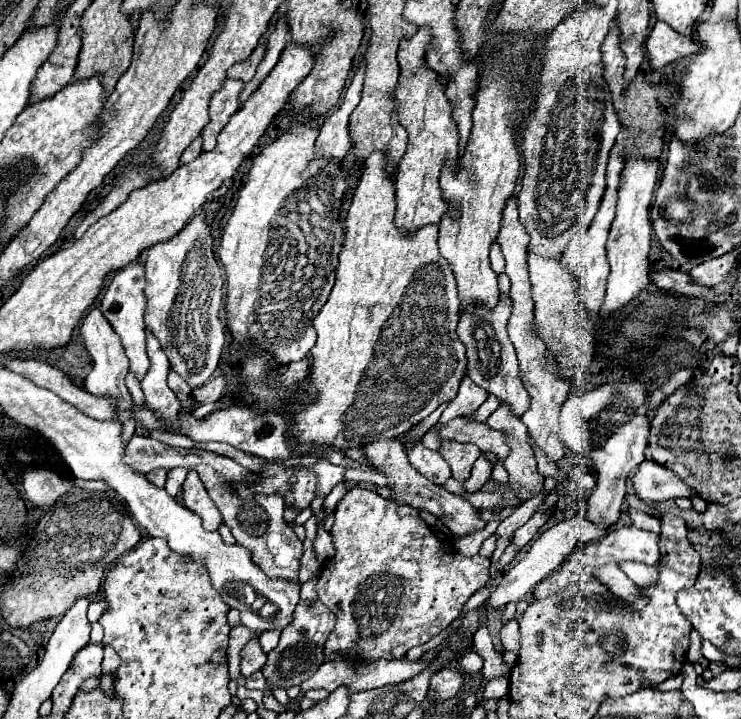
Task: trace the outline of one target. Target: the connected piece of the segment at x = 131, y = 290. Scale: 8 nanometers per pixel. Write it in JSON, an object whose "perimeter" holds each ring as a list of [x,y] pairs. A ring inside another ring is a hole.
{"perimeter":[[[138,262],[128,264],[124,270],[114,272],[114,278],[110,280],[110,286],[100,302],[100,310],[104,314],[104,318],[110,322],[110,326],[114,328],[114,332],[120,336],[120,342],[126,350],[126,356],[130,360],[130,372],[136,376],[136,380],[140,382],[148,368],[150,368],[150,360],[146,354],[146,324],[144,324],[144,266]]]}

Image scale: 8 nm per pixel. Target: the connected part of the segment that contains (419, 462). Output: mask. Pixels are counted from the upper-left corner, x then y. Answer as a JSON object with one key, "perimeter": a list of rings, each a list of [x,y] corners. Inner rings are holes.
{"perimeter":[[[420,442],[410,448],[408,460],[422,476],[426,476],[436,486],[444,486],[444,482],[450,478],[448,462],[438,452],[424,448]]]}

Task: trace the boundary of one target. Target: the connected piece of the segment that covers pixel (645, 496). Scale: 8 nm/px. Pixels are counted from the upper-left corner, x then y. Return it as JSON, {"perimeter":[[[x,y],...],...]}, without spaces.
{"perimeter":[[[648,460],[638,466],[638,472],[634,474],[634,488],[644,502],[664,502],[694,494],[672,470]]]}

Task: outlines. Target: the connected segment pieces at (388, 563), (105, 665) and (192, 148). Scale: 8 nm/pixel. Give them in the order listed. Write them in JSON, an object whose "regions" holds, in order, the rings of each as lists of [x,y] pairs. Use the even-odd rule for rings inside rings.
{"regions":[[[[354,488],[350,490],[336,506],[336,520],[334,520],[334,526],[332,526],[332,544],[334,544],[334,550],[336,554],[324,564],[322,568],[322,574],[318,576],[318,582],[316,582],[316,594],[318,594],[318,600],[332,612],[336,614],[336,624],[334,624],[334,630],[330,632],[328,640],[326,640],[326,656],[330,656],[332,652],[348,652],[348,654],[358,654],[358,660],[376,660],[380,656],[406,656],[406,652],[412,648],[412,646],[420,646],[424,642],[428,642],[430,638],[434,638],[436,634],[440,634],[444,628],[448,628],[462,612],[464,604],[468,602],[468,598],[478,592],[480,588],[484,588],[488,582],[490,582],[490,560],[488,558],[480,558],[480,556],[472,556],[472,558],[466,558],[462,554],[458,554],[452,546],[452,542],[448,540],[438,540],[432,530],[426,526],[426,522],[420,518],[418,510],[414,510],[412,506],[400,506],[400,504],[392,504],[392,500],[386,500],[382,496],[378,496],[376,492],[370,492],[366,488]]],[[[104,646],[104,662],[102,662],[102,670],[104,670],[104,672],[114,674],[114,672],[116,672],[116,664],[118,664],[118,662],[120,662],[120,660],[118,660],[118,656],[116,656],[114,648]]],[[[196,138],[196,140],[184,150],[184,154],[182,154],[182,158],[180,158],[180,164],[188,164],[188,162],[192,162],[192,160],[198,156],[200,148],[202,148],[202,140]]]]}

